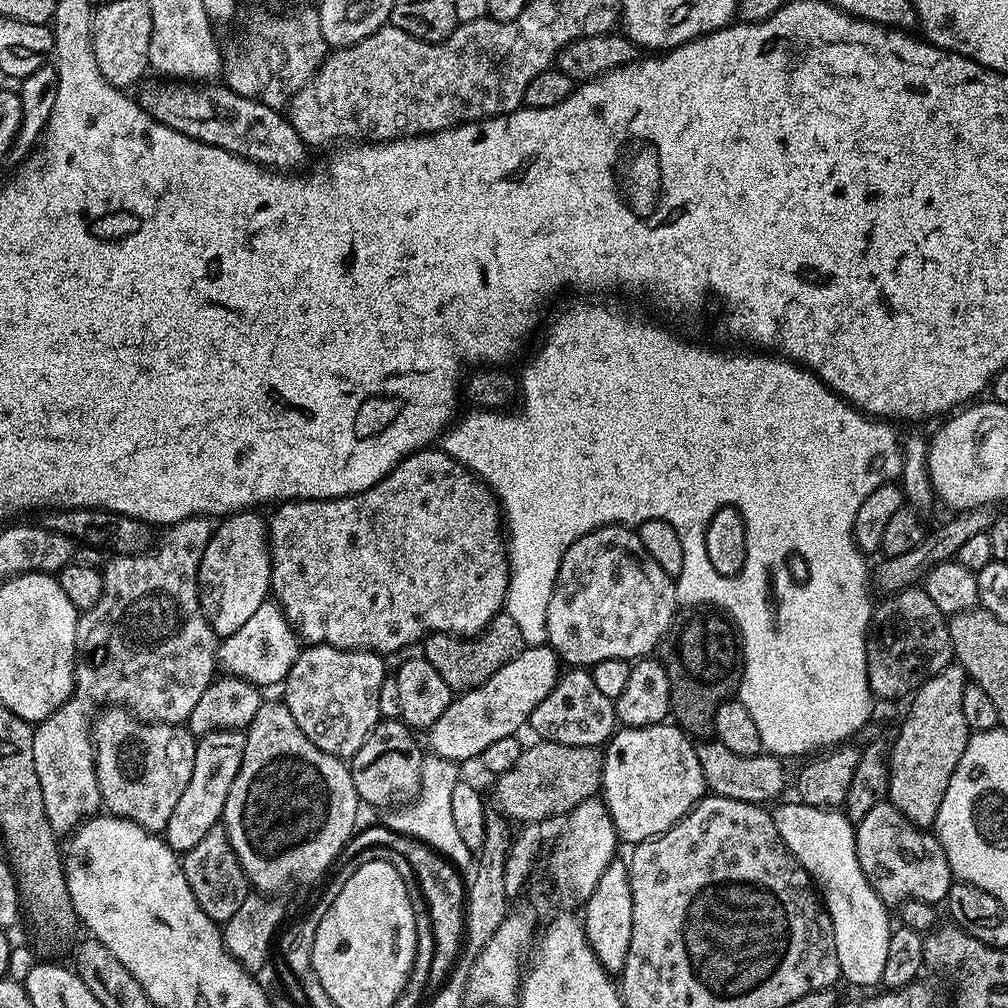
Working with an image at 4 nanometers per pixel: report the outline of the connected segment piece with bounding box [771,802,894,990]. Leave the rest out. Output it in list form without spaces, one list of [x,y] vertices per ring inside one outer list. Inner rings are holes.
[[[799,802],[784,803],[777,803],[771,809],[774,826],[778,826],[782,842],[786,842],[792,857],[807,870],[816,891],[824,901],[824,909],[828,912],[834,930],[834,950],[838,950],[840,975],[845,981],[848,979],[850,983],[857,984],[860,988],[868,988],[864,990],[875,989],[880,984],[882,969],[886,967],[886,950],[890,947],[894,920],[888,917],[889,905],[884,903],[884,899],[874,890],[874,886],[870,886],[862,866],[858,864],[853,821],[849,820],[843,811],[835,808],[819,808]]]

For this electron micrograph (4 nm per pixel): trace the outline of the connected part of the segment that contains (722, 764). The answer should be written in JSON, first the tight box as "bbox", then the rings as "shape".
{"bbox":[696,738,790,805],"shape":[[[715,738],[705,739],[696,744],[698,762],[702,762],[705,789],[711,795],[722,798],[734,798],[751,804],[767,805],[767,800],[776,802],[781,799],[784,787],[789,787],[790,772],[783,768],[781,761],[771,754],[761,754],[755,758],[734,754],[722,746],[722,742]]]}

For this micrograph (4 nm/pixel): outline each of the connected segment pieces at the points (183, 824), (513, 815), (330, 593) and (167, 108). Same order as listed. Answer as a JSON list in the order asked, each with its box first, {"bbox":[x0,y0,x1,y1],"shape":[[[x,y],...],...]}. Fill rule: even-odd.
[{"bbox":[162,730,245,854],"shape":[[[218,730],[199,737],[194,754],[194,774],[190,774],[190,782],[178,803],[174,805],[174,814],[170,814],[170,822],[166,822],[162,833],[165,842],[178,854],[194,850],[210,829],[221,823],[226,794],[230,794],[230,784],[238,774],[242,762],[245,733],[234,730]]]},{"bbox":[496,739,604,824],"shape":[[[537,739],[521,751],[514,766],[497,775],[496,804],[509,821],[533,824],[551,816],[563,817],[600,792],[604,754],[590,746],[562,746],[562,742]]]},{"bbox":[267,446,508,654],"shape":[[[429,446],[422,448],[418,452],[412,452],[403,462],[395,468],[388,476],[384,476],[374,486],[370,486],[365,492],[356,492],[353,496],[339,496],[333,500],[289,500],[281,503],[280,508],[271,517],[267,517],[268,526],[268,550],[272,553],[272,587],[271,595],[274,597],[280,609],[284,611],[284,617],[288,619],[288,625],[296,631],[296,635],[300,637],[305,645],[329,644],[335,648],[345,648],[346,650],[358,650],[359,652],[378,652],[381,654],[389,654],[388,652],[400,652],[403,648],[408,648],[411,644],[419,645],[422,640],[422,634],[431,634],[434,632],[450,632],[453,636],[478,636],[485,628],[491,625],[495,616],[501,615],[504,607],[504,599],[506,598],[506,590],[508,589],[508,550],[506,547],[506,532],[502,527],[502,513],[499,503],[488,485],[483,480],[478,479],[466,466],[462,466],[454,458],[450,458],[450,454],[446,454],[442,450],[435,452],[435,447]]]},{"bbox":[146,82,310,170],"shape":[[[164,82],[161,88],[152,92],[146,107],[159,124],[170,126],[192,140],[201,140],[218,146],[235,156],[244,156],[273,170],[296,170],[310,155],[298,130],[288,120],[283,111],[266,106],[257,100],[242,98],[242,94],[232,91],[219,83],[208,82],[203,86],[193,86],[188,82]]]}]

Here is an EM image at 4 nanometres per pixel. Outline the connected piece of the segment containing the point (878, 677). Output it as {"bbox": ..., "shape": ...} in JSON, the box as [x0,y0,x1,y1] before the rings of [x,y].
{"bbox":[866,586,953,700],"shape":[[[913,586],[900,590],[895,594],[883,597],[884,601],[875,605],[868,625],[868,649],[866,650],[866,670],[868,685],[873,697],[880,700],[896,700],[899,696],[911,697],[920,685],[926,683],[931,676],[938,674],[946,665],[953,663],[952,643],[947,634],[936,636],[932,628],[928,628],[928,612],[930,605],[928,595],[923,587]]]}

